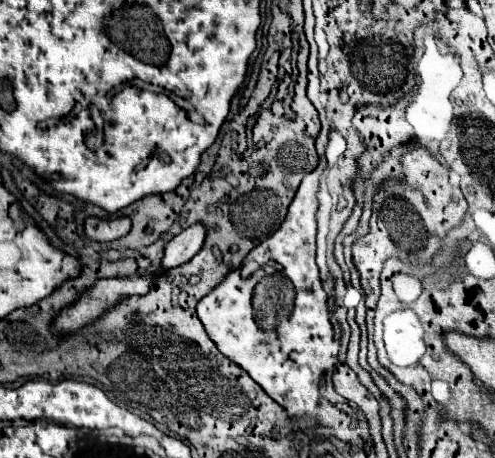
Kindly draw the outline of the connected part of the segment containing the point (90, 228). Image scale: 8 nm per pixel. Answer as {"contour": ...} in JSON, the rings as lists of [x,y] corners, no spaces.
{"contour":[[[88,216],[86,222],[84,222],[86,236],[90,240],[96,240],[96,242],[118,240],[118,238],[122,238],[122,236],[126,236],[130,232],[130,226],[132,226],[132,222],[126,216],[116,218],[116,220],[102,220],[102,218]]]}

